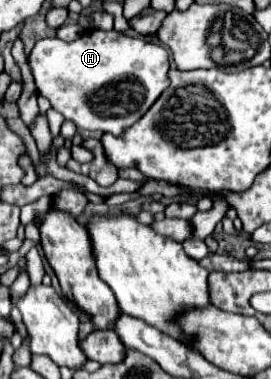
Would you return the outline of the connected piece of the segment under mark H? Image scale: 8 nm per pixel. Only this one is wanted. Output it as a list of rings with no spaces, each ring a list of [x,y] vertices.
[[[89,30],[79,36],[79,40],[63,42],[55,38],[39,40],[31,54],[27,56],[37,94],[45,96],[51,106],[65,116],[65,120],[75,122],[81,130],[101,130],[119,136],[123,128],[129,128],[149,110],[149,106],[159,98],[159,94],[169,86],[167,70],[169,70],[169,56],[161,44],[145,42],[141,38],[123,34],[123,32],[105,32],[105,30]]]

